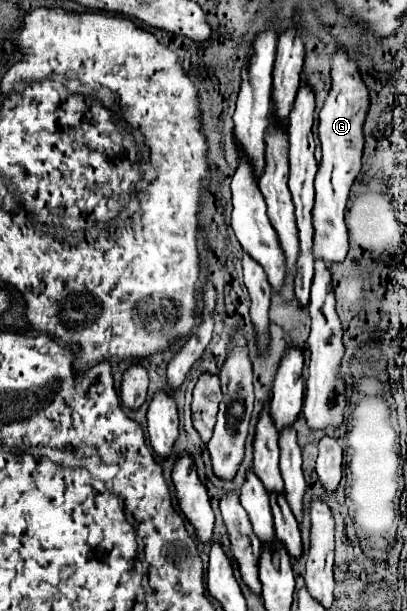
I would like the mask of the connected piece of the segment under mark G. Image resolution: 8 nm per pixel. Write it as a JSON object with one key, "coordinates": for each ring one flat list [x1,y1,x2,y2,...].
{"coordinates":[[336,49,332,63,332,91,320,111,318,137,322,143,322,163,316,175,316,199,312,209,312,255,324,261,342,261,348,253,348,229,344,223,344,207,348,201,350,187,360,173,360,159,364,147,362,123,368,109,368,91,362,83,356,63,344,49]]}

